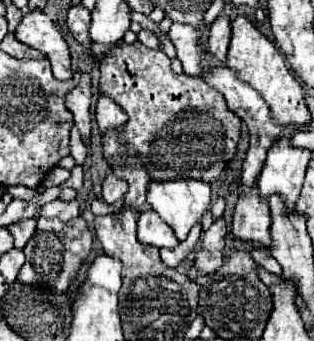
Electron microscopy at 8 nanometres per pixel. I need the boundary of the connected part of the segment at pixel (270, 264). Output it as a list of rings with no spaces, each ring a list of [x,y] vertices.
[[[254,248],[250,252],[250,256],[255,260],[256,263],[261,265],[264,269],[274,275],[281,275],[282,268],[278,262],[269,254],[265,248]]]

